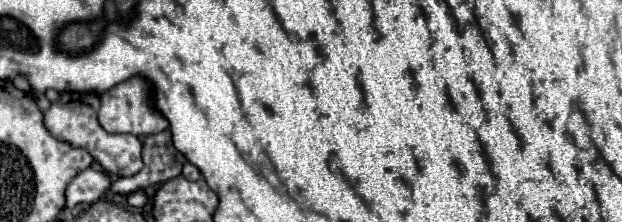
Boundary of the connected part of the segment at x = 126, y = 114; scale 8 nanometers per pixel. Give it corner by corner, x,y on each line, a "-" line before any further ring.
131,78
101,94
101,108
97,118
103,130
107,132
123,132
123,134
135,134
135,136
149,136
169,128
169,122
151,106
149,84
143,78

